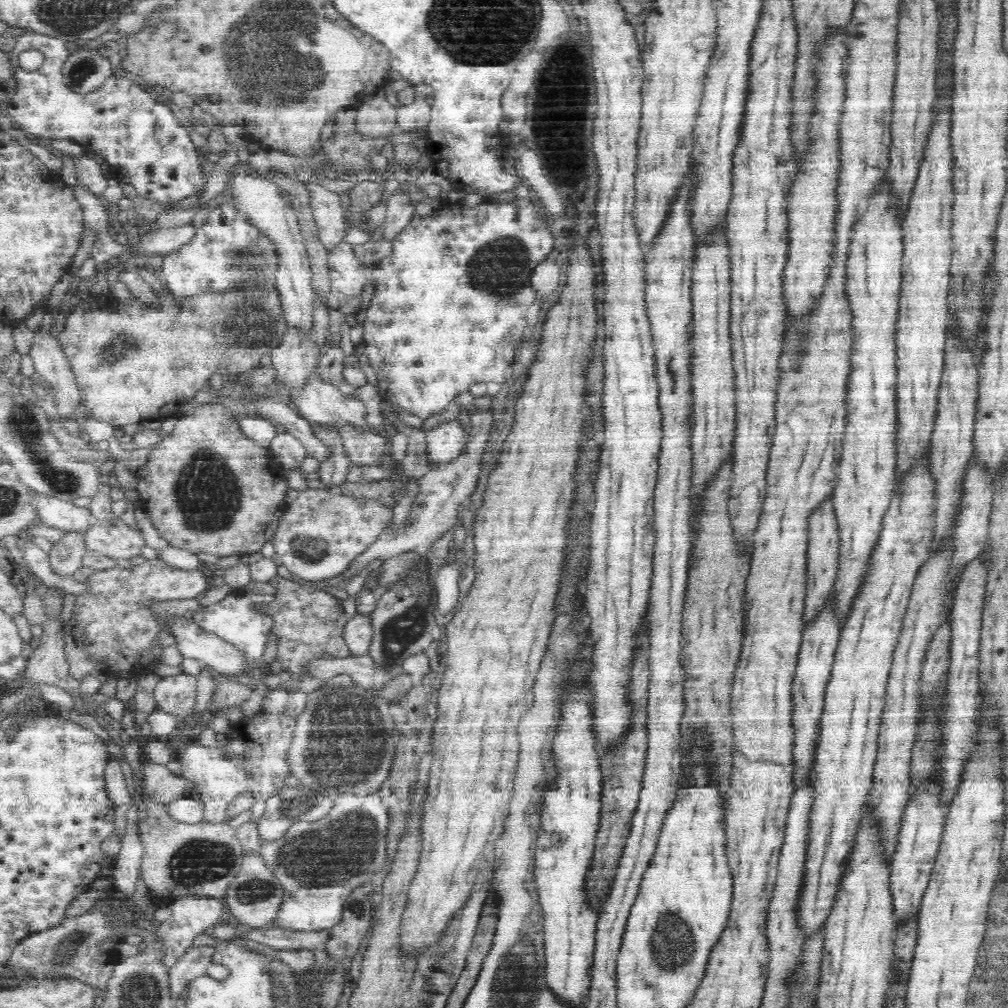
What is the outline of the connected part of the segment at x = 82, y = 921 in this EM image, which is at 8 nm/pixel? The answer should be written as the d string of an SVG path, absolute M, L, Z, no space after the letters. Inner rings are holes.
M90 910L73 919L64 919L56 927L36 932L23 938L11 952L6 963L11 968L26 969L31 976L60 978L64 976L84 981L96 989L104 990L106 980L112 974L114 962L120 959L116 952L102 955L97 945L105 938L117 934L110 928L106 915L99 910Z

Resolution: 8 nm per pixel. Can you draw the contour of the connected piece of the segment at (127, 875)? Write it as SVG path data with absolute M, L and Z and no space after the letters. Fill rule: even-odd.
M132 806L127 811L127 833L121 842L119 860L113 870L113 883L111 888L122 896L133 896L138 883L140 863L142 857L142 844L139 842L138 829L134 828L139 808Z

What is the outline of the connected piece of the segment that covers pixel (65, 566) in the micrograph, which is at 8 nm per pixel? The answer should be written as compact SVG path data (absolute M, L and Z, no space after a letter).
M87 528L64 530L62 538L53 543L48 552L48 563L56 577L67 579L72 577L78 568L82 568L82 560L88 558L89 548L85 536Z

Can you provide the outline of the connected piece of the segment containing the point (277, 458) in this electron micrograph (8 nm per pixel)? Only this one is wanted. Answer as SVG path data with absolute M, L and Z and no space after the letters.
M282 430L270 440L268 447L275 464L285 469L299 469L307 452L300 440Z

